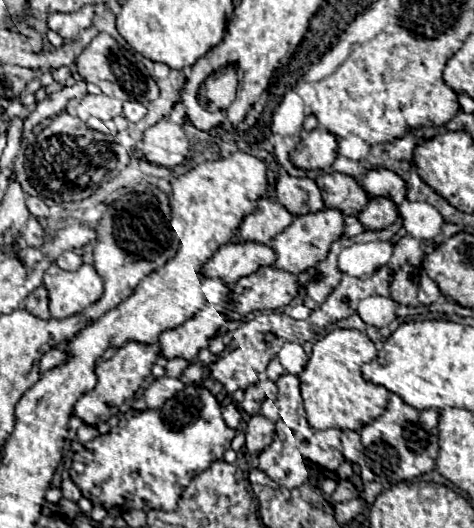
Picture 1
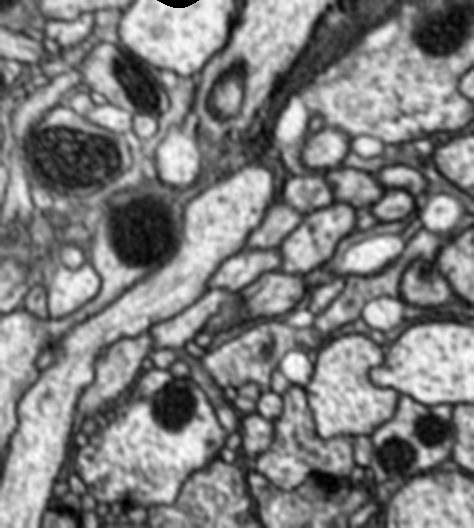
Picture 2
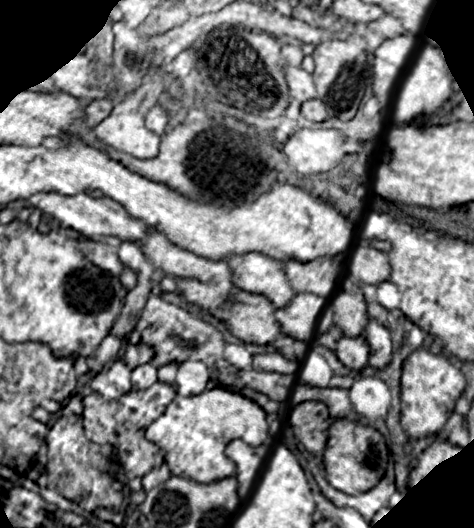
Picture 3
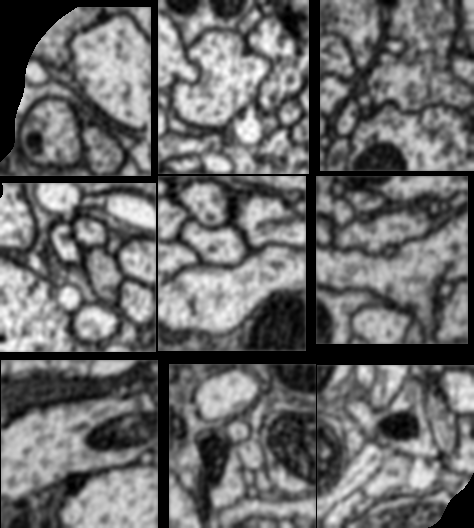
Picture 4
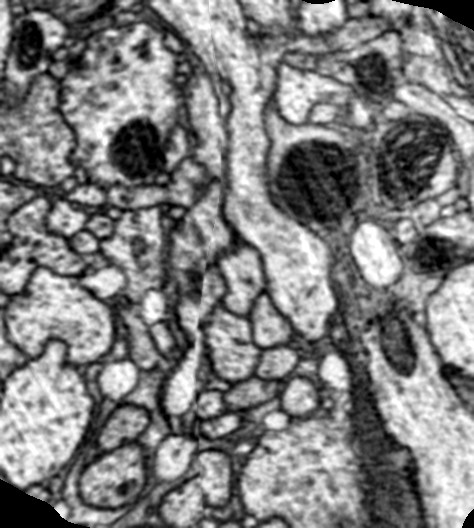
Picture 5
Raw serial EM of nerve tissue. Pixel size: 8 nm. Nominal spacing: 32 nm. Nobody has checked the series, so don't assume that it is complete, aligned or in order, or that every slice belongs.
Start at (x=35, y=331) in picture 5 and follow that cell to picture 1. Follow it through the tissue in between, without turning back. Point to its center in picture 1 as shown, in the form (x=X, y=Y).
(x=335, y=394)

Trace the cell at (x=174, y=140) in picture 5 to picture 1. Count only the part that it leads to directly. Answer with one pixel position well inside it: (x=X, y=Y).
(x=164, y=389)

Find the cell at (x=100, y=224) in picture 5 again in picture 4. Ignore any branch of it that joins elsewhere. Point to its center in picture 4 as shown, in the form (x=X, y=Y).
(x=303, y=131)

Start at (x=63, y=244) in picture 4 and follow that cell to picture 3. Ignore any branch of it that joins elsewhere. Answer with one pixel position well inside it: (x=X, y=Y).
(x=377, y=336)

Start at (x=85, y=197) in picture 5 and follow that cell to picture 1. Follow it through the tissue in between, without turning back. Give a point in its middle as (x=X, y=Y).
(x=231, y=414)

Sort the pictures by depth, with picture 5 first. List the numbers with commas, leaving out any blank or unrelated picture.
5, 4, 3, 2, 1

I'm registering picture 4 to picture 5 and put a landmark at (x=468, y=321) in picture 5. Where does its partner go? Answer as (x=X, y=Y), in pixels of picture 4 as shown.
(x=129, y=506)

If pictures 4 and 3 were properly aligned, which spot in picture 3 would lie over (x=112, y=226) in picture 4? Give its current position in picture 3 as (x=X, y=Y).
(x=331, y=353)

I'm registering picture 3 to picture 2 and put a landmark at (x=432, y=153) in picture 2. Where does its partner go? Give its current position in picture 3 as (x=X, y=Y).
(x=414, y=346)

